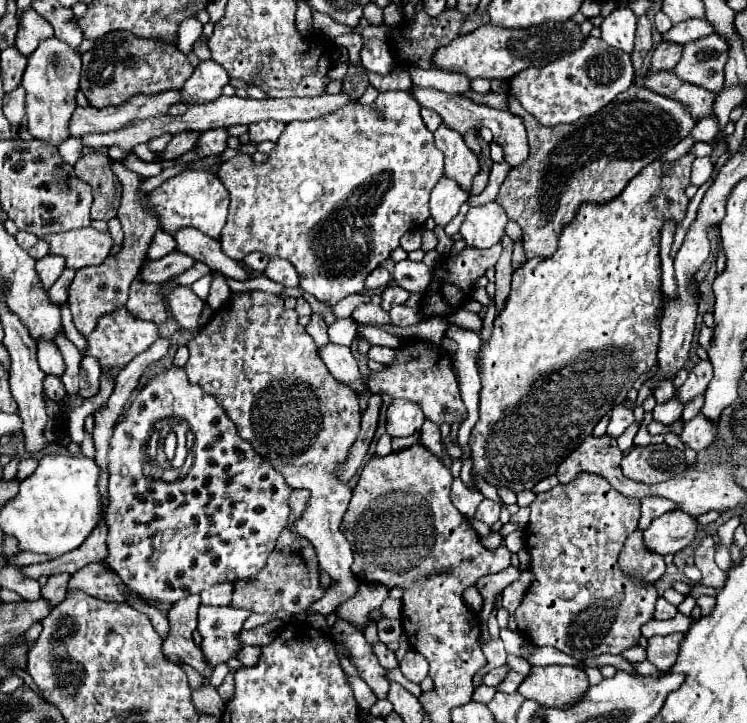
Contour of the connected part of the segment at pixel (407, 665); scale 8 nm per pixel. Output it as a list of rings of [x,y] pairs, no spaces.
[[[410,648],[408,654],[404,656],[404,660],[400,662],[400,670],[408,680],[420,684],[428,674],[428,662],[426,662],[426,658],[422,654],[418,654],[416,650]]]

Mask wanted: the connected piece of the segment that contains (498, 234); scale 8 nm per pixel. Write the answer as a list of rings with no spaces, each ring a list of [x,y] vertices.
[[[488,202],[484,206],[468,210],[460,226],[460,234],[468,246],[490,248],[492,244],[500,242],[506,222],[508,216],[502,206],[498,202]]]

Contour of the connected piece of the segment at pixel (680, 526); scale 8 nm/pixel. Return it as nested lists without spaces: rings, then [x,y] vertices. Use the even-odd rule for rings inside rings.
[[[672,510],[656,518],[644,532],[644,542],[648,550],[654,550],[662,556],[676,554],[686,548],[698,532],[698,520],[690,518],[682,510]]]

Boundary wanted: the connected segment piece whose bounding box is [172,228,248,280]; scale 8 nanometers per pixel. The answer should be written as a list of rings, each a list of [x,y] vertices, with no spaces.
[[[194,228],[176,230],[172,234],[172,238],[176,240],[176,250],[192,256],[194,260],[202,260],[204,264],[210,266],[210,270],[218,270],[232,280],[246,280],[248,278],[248,272],[238,262],[234,262],[232,258],[226,258],[226,254],[222,254],[218,240],[198,232]]]

